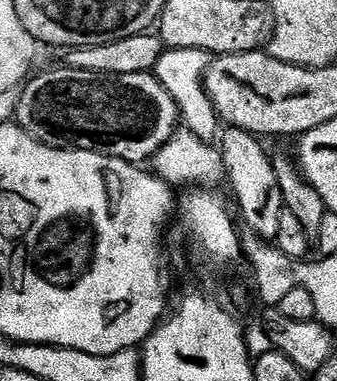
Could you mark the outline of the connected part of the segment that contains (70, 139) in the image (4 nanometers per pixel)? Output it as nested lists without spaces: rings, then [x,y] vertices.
[[[59,65],[55,71],[36,75],[21,88],[16,122],[33,139],[39,139],[49,147],[65,147],[72,151],[95,151],[101,155],[111,155],[135,165],[142,165],[145,164],[145,159],[147,162],[168,142],[179,126],[177,101],[157,76],[149,71],[110,75]]]

